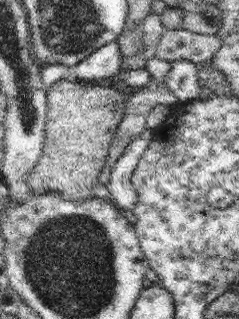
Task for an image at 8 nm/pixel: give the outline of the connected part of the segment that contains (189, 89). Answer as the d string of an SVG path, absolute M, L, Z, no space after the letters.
M177 59L170 62L171 69L166 77L167 89L177 98L179 103L189 103L200 98L198 80L199 65L187 59Z

